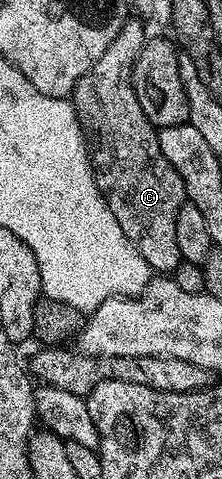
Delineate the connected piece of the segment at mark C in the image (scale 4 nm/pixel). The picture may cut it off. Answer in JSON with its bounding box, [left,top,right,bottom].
[70,20,186,276]

